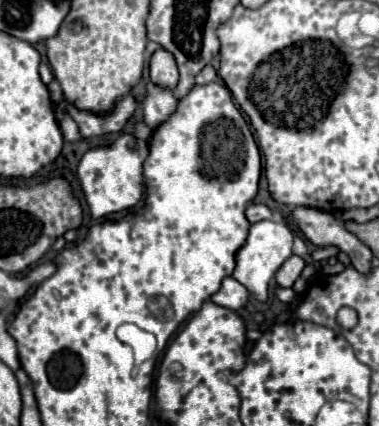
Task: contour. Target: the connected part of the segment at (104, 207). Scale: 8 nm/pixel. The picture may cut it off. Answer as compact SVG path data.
M121 134L115 142L111 142L109 146L99 146L99 148L91 148L85 152L85 156L81 158L81 162L77 167L77 176L89 206L89 212L93 218L105 218L107 214L115 214L121 210L127 210L131 206L135 206L141 200L143 194L143 162L149 154L147 142L135 138L133 134Z

